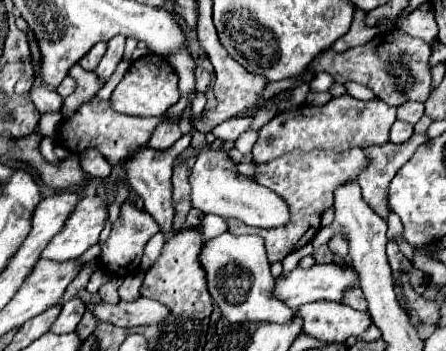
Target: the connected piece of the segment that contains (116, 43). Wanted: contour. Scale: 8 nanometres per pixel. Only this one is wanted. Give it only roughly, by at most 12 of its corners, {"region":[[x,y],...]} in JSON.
{"region":[[114,36],[96,74],[108,80],[124,56],[124,36]]}

